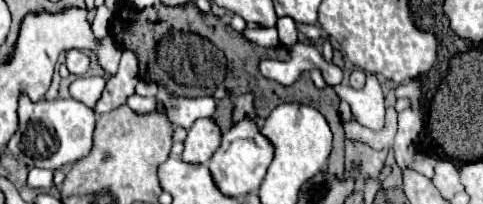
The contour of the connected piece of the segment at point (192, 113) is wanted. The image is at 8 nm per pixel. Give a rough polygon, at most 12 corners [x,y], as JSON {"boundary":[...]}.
{"boundary":[[162,86],[158,100],[172,124],[186,130],[212,116],[216,98],[172,98]]}

